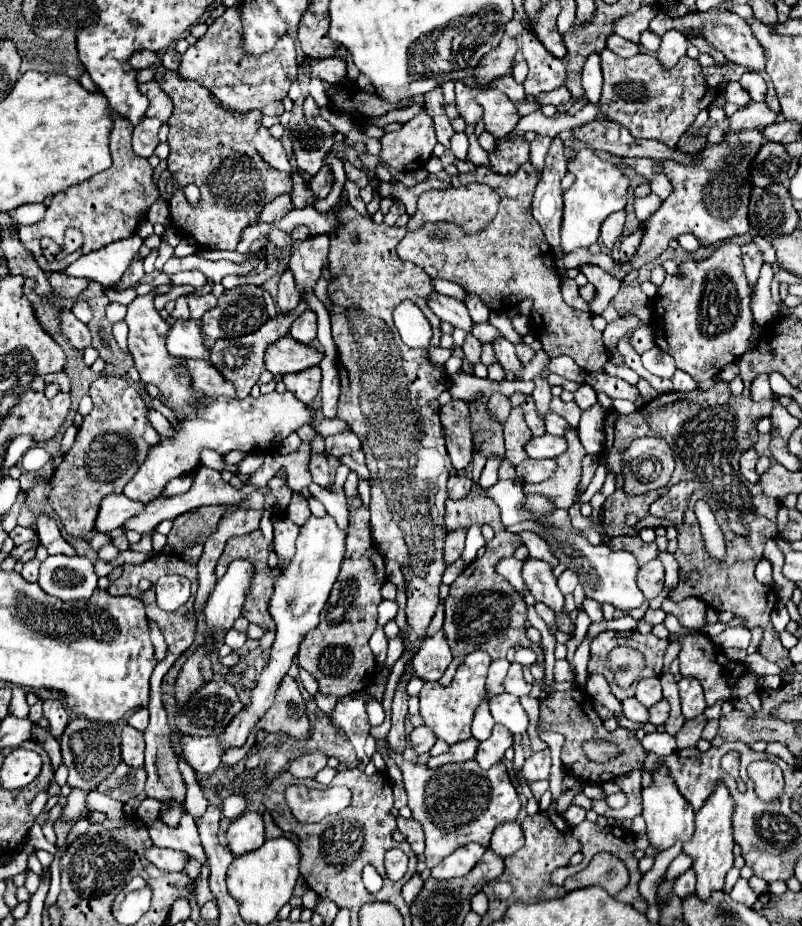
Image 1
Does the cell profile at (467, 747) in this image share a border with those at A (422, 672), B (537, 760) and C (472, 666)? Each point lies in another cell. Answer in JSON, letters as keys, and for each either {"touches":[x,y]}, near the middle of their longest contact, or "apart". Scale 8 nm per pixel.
{"A":"apart","B":"apart","C":{"touches":[461,741]}}

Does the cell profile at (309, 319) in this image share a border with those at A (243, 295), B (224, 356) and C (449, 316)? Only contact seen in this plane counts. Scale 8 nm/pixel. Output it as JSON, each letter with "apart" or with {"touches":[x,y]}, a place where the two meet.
{"A":"apart","B":{"touches":[294,320]},"C":"apart"}

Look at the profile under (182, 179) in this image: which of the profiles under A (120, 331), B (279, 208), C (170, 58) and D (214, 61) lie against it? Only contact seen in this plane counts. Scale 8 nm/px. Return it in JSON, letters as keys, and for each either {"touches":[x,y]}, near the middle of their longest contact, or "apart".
{"A":"apart","B":{"touches":[269,203]},"C":{"touches":[168,69]},"D":{"touches":[215,96]}}

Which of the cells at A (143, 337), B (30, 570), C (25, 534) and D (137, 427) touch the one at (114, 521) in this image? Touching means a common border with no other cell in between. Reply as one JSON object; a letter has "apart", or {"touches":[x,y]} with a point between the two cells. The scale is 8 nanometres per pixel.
{"A":{"touches":[132,499]},"B":"apart","C":"apart","D":{"touches":[98,506]}}

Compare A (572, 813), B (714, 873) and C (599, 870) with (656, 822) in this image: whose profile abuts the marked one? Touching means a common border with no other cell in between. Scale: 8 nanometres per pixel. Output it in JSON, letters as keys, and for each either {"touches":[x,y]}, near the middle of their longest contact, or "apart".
{"A":"apart","B":{"touches":[693,829]},"C":"apart"}

